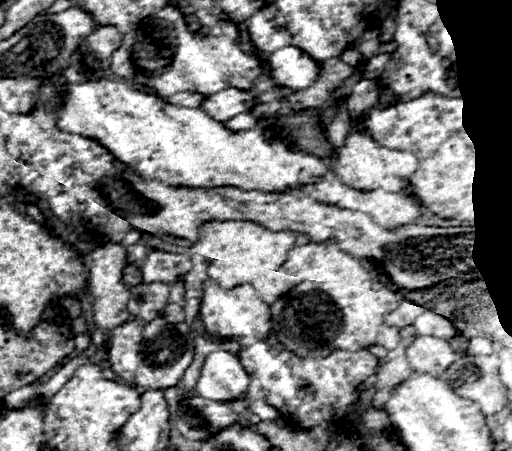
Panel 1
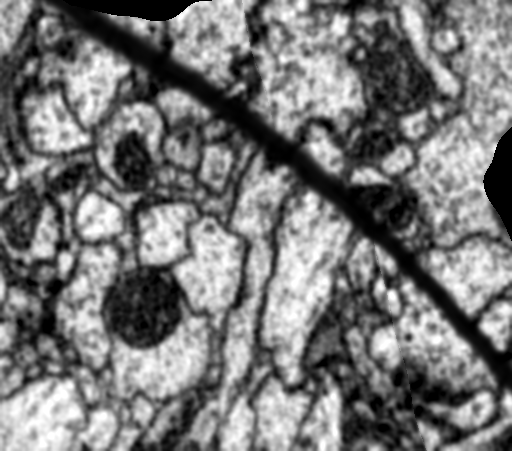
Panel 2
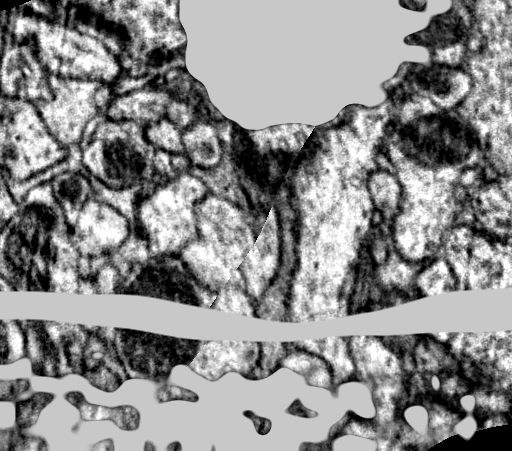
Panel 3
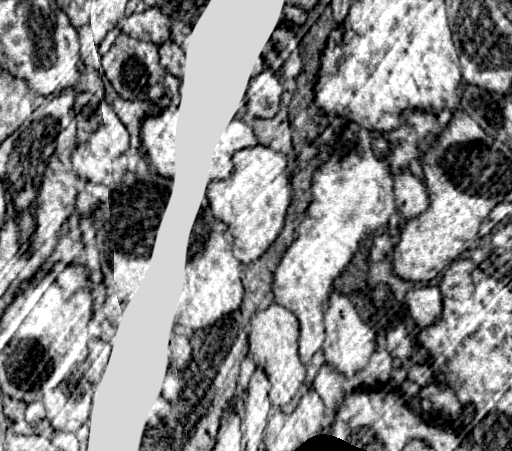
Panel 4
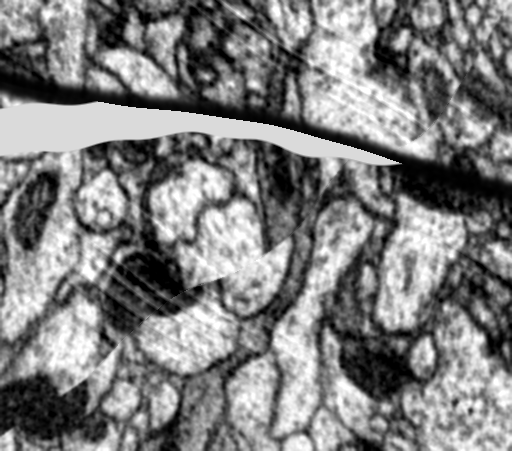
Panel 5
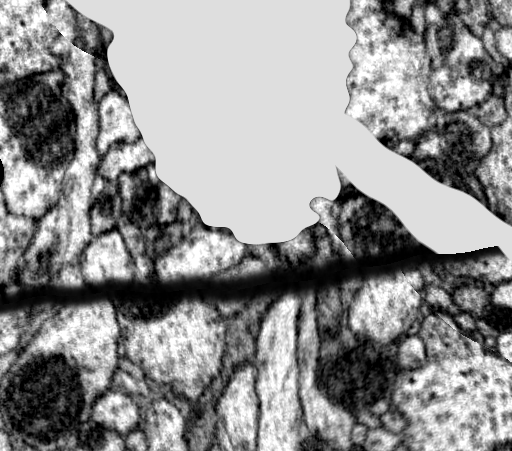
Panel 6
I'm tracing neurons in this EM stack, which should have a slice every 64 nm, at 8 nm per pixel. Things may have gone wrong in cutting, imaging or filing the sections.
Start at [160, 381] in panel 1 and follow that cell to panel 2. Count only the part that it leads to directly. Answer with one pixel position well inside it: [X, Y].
[128, 148]

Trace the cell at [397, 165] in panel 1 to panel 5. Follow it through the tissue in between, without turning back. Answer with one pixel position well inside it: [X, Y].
[251, 392]

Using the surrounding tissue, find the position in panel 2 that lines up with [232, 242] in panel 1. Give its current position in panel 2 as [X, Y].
[220, 266]

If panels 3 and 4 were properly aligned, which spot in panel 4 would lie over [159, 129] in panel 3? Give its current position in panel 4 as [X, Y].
[171, 53]

